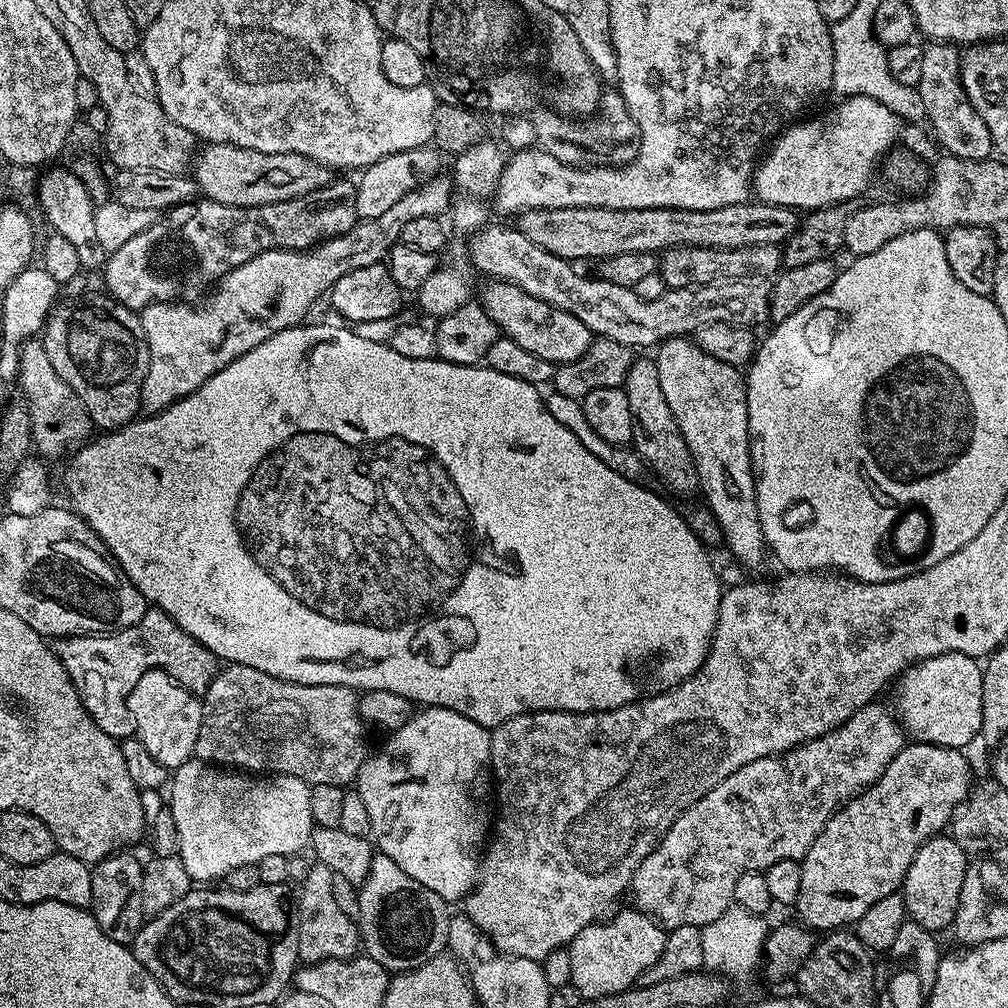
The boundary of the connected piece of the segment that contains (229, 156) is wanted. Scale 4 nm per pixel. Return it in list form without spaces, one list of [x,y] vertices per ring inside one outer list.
[[[205,143],[194,156],[194,179],[201,197],[226,206],[253,208],[259,204],[286,202],[314,190],[322,190],[334,179],[333,169],[302,154],[266,154],[233,144]]]

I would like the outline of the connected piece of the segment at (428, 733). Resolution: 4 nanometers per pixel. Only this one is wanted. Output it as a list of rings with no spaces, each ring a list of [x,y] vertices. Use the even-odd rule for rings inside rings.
[[[425,707],[417,711],[397,732],[391,733],[388,740],[380,749],[373,751],[365,759],[364,764],[360,767],[360,772],[354,781],[354,791],[360,795],[362,802],[366,805],[366,810],[370,813],[370,826],[372,827],[371,839],[378,849],[379,855],[386,858],[394,858],[414,882],[422,882],[422,886],[434,890],[434,894],[441,896],[443,900],[449,902],[463,901],[464,897],[472,891],[477,875],[482,863],[482,853],[486,848],[486,841],[490,836],[490,812],[488,816],[488,796],[490,800],[490,765],[492,763],[492,733],[489,729],[484,728],[478,722],[466,718],[449,708],[430,708]]]

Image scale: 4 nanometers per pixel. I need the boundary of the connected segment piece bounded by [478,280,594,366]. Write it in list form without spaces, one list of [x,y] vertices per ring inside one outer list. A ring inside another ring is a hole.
[[[492,280],[484,288],[484,293],[479,293],[479,303],[483,304],[486,314],[496,323],[503,335],[508,336],[518,346],[523,346],[538,358],[546,358],[546,362],[557,366],[566,362],[574,362],[574,358],[580,358],[592,345],[594,339],[592,332],[574,314],[558,310],[513,284],[507,284],[504,280]]]

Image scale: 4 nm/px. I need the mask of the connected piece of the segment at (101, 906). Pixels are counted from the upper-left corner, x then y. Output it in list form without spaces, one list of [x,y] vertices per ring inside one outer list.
[[[121,850],[102,858],[98,863],[91,865],[90,878],[90,911],[98,926],[102,926],[102,934],[106,934],[106,938],[114,938],[114,942],[129,946],[134,942],[146,919],[142,908],[144,864],[136,861],[130,853],[131,851]]]

